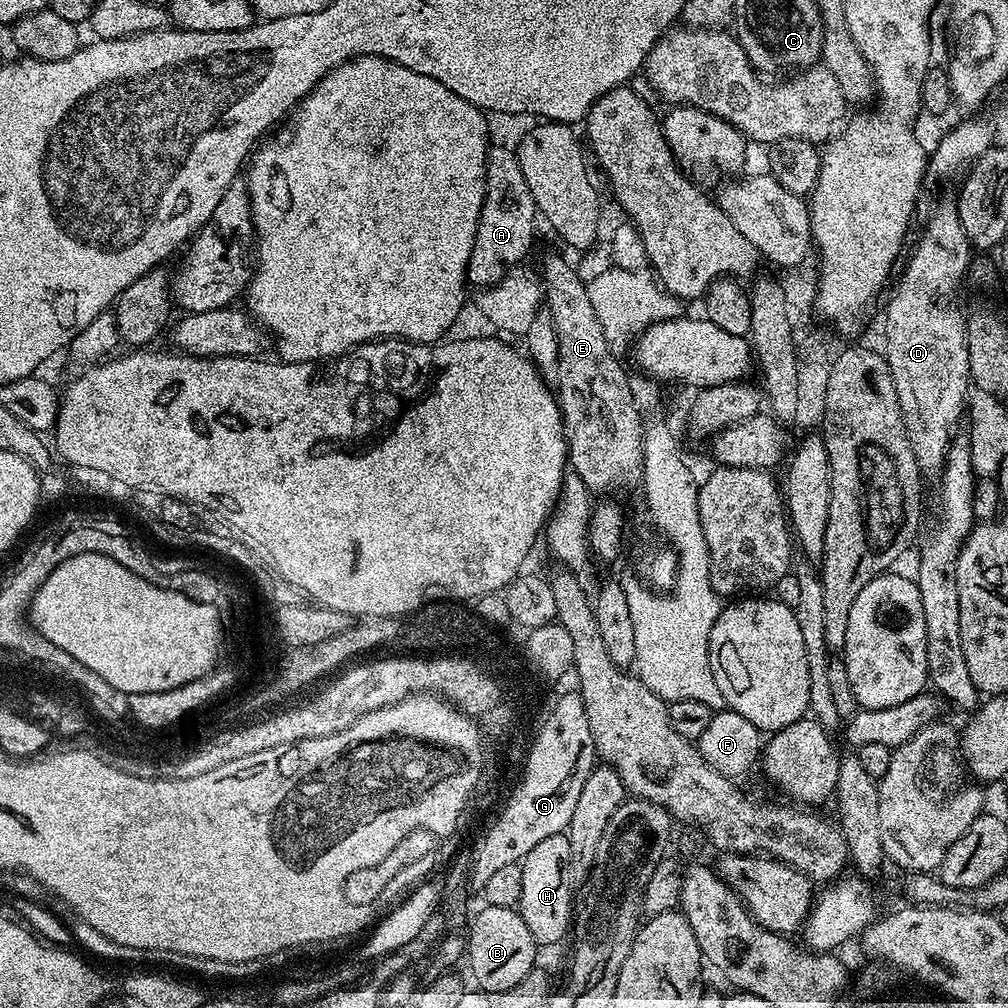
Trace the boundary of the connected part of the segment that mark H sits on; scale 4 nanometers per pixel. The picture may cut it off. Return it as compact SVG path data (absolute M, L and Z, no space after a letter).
M561 834L554 838L545 838L543 842L538 842L538 846L534 846L534 850L530 850L530 854L526 854L526 858L520 864L520 869L522 870L522 898L518 905L518 911L522 918L522 922L526 922L526 930L530 930L530 934L536 939L537 945L544 946L544 944L556 944L563 936L567 937L569 935L574 919L574 892L572 896L574 885L572 882L572 871L570 870L570 842L568 841L567 835Z

